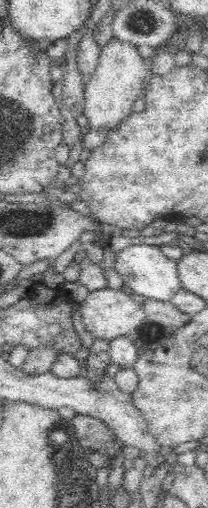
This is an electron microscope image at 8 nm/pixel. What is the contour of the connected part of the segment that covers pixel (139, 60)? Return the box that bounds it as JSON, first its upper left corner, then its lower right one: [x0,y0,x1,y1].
[84,38,151,131]

